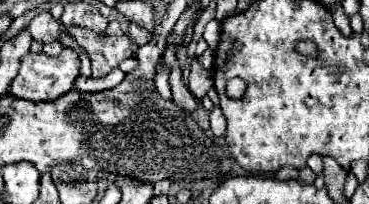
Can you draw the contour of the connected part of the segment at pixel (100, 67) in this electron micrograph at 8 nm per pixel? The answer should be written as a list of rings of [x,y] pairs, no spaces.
[[[111,20],[106,34],[101,36],[77,26],[67,30],[75,36],[75,40],[83,47],[91,60],[99,60],[99,62],[91,62],[91,70],[95,72],[95,78],[109,74],[113,68],[119,66],[119,62],[132,56],[130,38],[123,32],[117,20]]]

